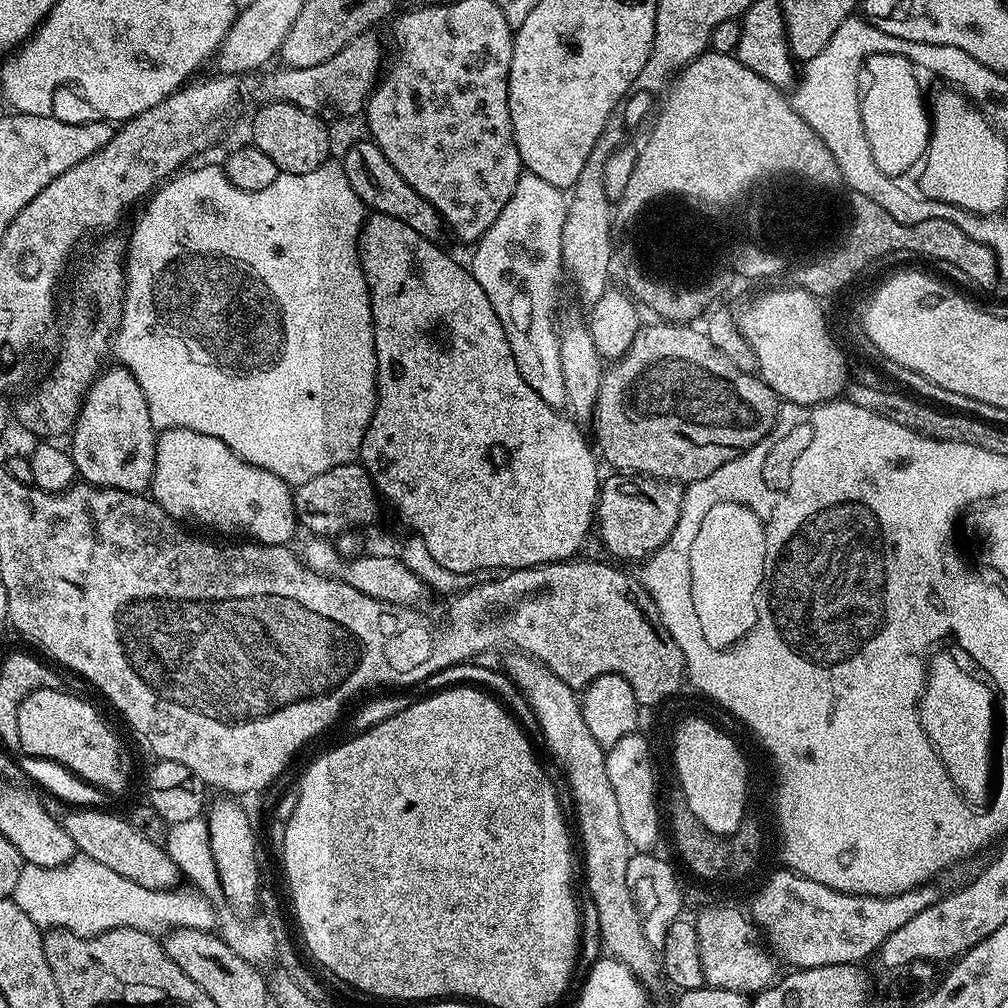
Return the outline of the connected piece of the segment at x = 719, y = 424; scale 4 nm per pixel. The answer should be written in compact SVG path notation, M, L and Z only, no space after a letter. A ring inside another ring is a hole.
M663 322L660 325L641 326L634 338L634 342L630 346L630 350L626 350L626 354L613 363L616 364L613 368L611 365L605 371L602 378L602 386L598 390L596 413L594 413L590 421L590 427L596 431L594 444L602 457L603 463L605 460L606 463L613 464L616 467L613 469L619 470L624 474L654 476L658 480L671 480L687 486L696 480L701 480L710 474L714 474L714 470L718 470L718 466L726 466L726 462L738 458L743 452L750 450L758 442L762 442L762 438L766 438L772 432L772 427L776 424L776 418L780 415L781 406L781 401L776 393L773 392L772 387L766 381L761 380L759 375L738 370L738 366L734 366L734 362L730 362L730 358L726 358L726 354L722 354L716 349L714 342L710 342L707 334L701 329L699 332L698 329L692 327L696 326L689 326L687 323L669 322Z

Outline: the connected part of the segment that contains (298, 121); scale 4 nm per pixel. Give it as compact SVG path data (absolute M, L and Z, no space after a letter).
M281 100L265 103L255 111L251 143L258 150L262 150L262 154L269 156L274 161L274 166L278 166L281 172L306 174L329 159L329 125L319 116Z

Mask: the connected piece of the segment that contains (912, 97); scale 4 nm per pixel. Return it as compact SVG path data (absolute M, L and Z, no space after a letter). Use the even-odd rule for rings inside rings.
M874 76L865 87L860 105L860 121L870 143L874 162L892 179L913 170L927 155L931 117L922 90L914 76Z

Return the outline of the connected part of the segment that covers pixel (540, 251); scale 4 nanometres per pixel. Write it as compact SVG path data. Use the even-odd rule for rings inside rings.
M525 171L518 178L518 186L514 190L510 202L506 202L506 206L502 206L502 214L498 214L498 218L494 218L494 226L490 226L490 230L486 230L486 234L475 245L476 253L472 256L472 264L470 263L472 276L478 282L478 286L482 286L482 290L486 290L486 298L490 298L490 306L494 306L494 314L498 314L498 318L502 322L502 330L506 330L506 338L510 342L510 350L514 354L514 362L518 366L522 378L526 378L530 390L534 390L534 394L538 394L542 398L542 402L546 402L551 408L557 410L563 409L568 403L566 398L566 381L562 379L562 354L560 353L558 327L556 328L555 322L552 321L556 316L556 279L559 278L560 272L562 273L564 262L564 255L562 254L562 226L566 222L567 213L568 200L565 193L561 189L550 186L550 182L538 178L532 172Z

